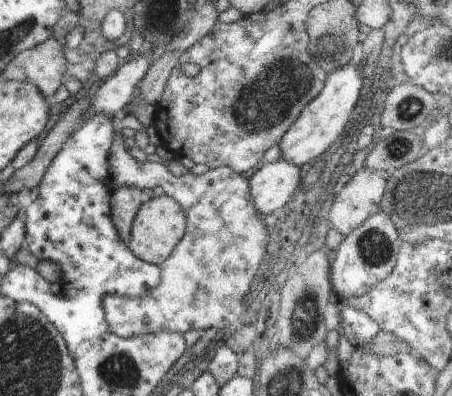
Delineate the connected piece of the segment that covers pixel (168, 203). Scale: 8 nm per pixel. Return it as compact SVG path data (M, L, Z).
M166 194L155 195L152 199L144 198L143 204L136 212L131 228L131 239L127 246L137 258L159 266L174 251L174 247L178 245L186 231L186 226L186 215L175 199Z

